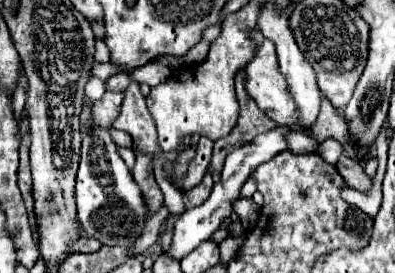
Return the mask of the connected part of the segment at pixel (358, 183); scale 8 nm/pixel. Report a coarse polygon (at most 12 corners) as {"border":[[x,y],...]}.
{"border":[[341,156],[337,170],[351,188],[369,192],[373,180],[363,166]]}

